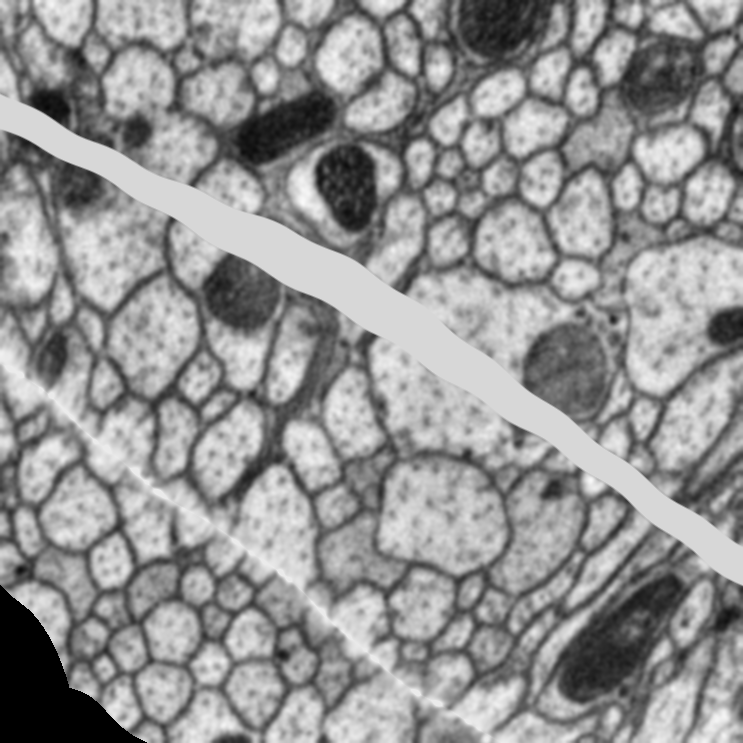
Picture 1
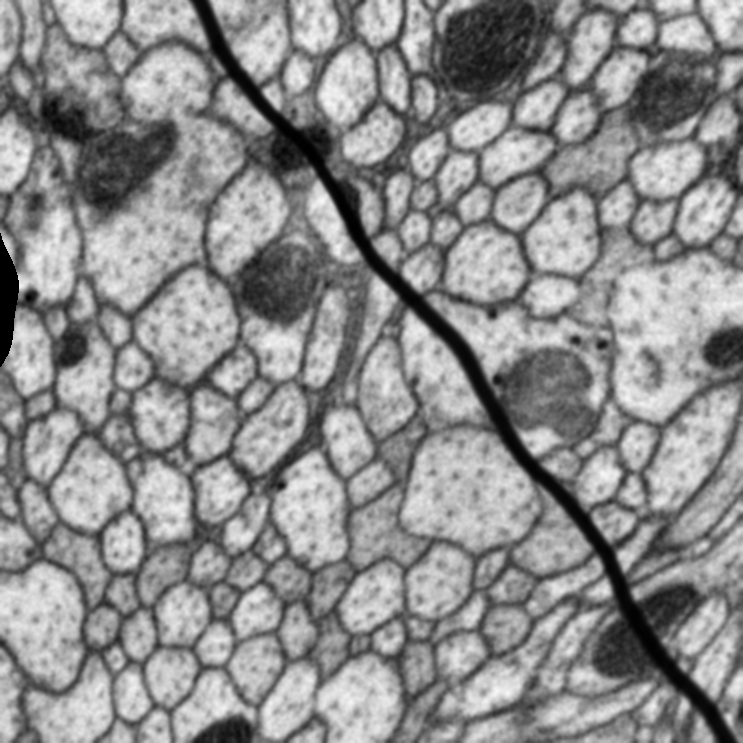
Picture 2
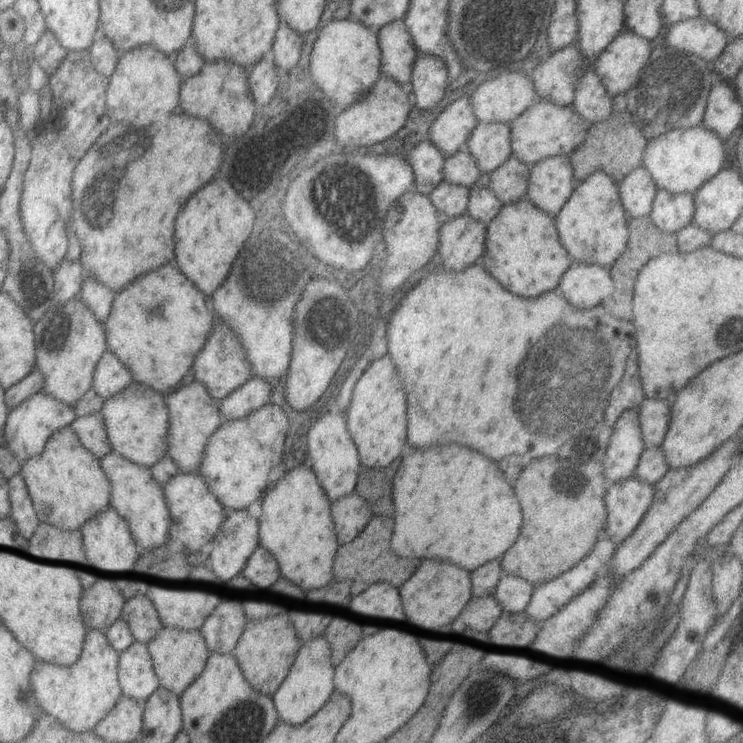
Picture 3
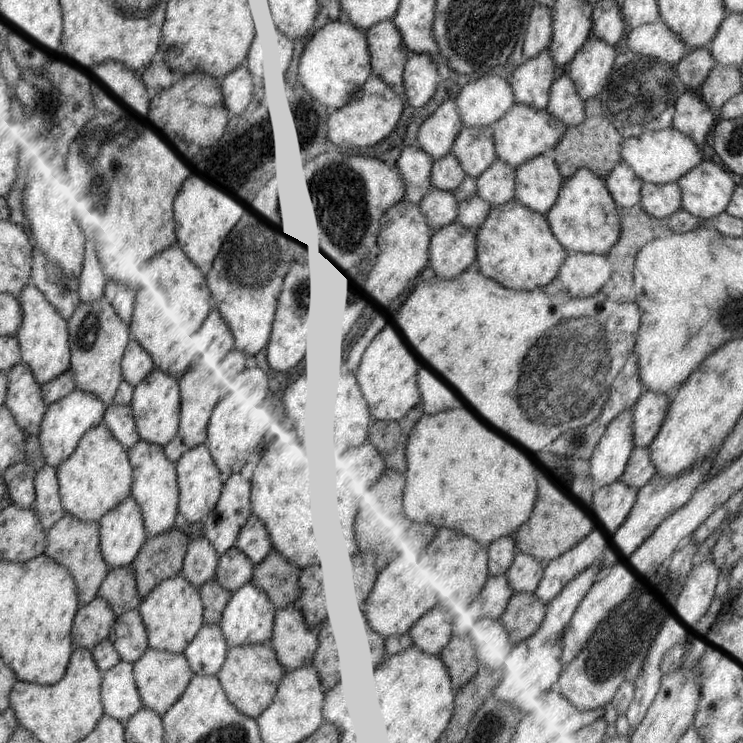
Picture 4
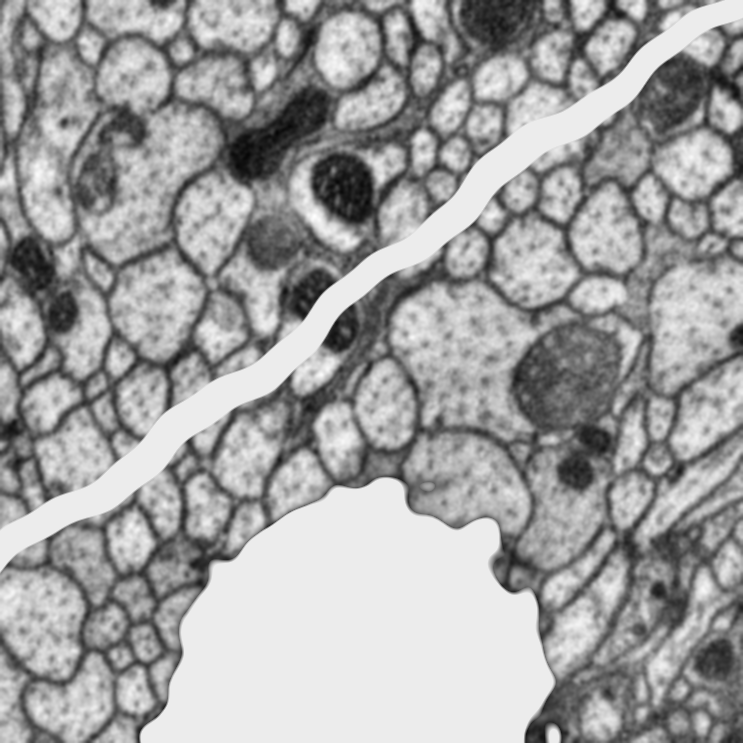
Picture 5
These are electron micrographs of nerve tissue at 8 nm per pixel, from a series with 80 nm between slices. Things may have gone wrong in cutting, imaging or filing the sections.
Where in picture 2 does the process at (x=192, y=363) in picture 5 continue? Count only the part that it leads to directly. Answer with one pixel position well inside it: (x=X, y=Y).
(x=215, y=419)

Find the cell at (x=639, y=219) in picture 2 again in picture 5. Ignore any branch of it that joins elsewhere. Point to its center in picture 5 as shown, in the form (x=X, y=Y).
(x=691, y=220)

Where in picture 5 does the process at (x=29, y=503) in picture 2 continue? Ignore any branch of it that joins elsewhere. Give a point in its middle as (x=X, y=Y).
(x=32, y=491)

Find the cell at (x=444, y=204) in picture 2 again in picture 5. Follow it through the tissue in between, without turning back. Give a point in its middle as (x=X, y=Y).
(x=483, y=127)

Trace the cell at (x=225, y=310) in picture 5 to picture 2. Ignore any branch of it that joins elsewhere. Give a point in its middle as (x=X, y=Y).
(x=233, y=373)

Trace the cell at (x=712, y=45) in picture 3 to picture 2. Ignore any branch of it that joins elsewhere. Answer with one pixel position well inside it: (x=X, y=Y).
(x=689, y=34)

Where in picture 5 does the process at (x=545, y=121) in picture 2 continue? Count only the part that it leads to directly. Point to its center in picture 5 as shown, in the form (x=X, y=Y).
(x=550, y=53)

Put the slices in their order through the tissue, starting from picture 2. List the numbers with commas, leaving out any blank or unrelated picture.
2, 1, 4, 3, 5

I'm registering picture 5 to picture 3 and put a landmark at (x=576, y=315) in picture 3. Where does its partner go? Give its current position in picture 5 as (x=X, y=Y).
(x=582, y=323)

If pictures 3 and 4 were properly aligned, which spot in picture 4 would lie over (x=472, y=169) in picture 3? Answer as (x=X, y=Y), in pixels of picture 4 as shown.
(x=463, y=169)

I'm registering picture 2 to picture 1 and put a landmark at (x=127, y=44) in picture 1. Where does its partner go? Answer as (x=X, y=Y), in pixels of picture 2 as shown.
(x=161, y=38)

